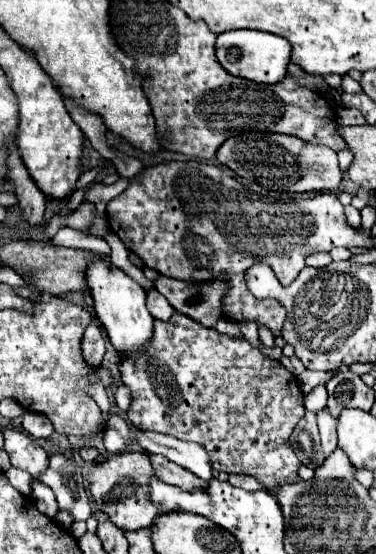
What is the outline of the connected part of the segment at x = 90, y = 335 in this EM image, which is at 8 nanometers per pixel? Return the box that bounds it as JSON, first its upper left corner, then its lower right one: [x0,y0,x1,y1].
[82,324,104,366]

